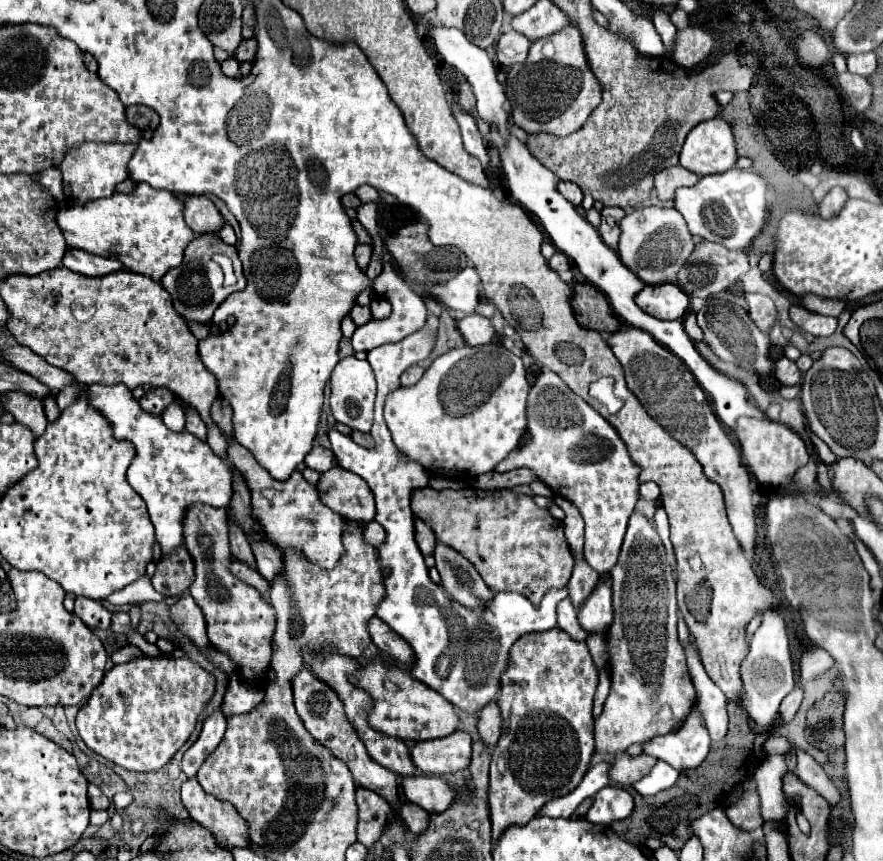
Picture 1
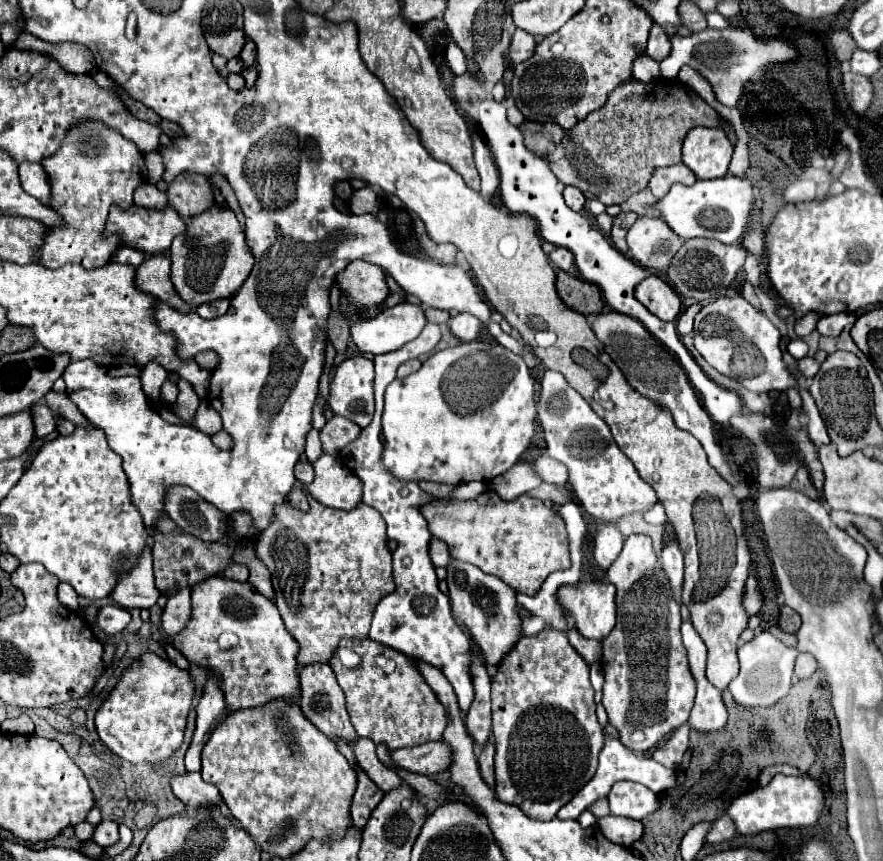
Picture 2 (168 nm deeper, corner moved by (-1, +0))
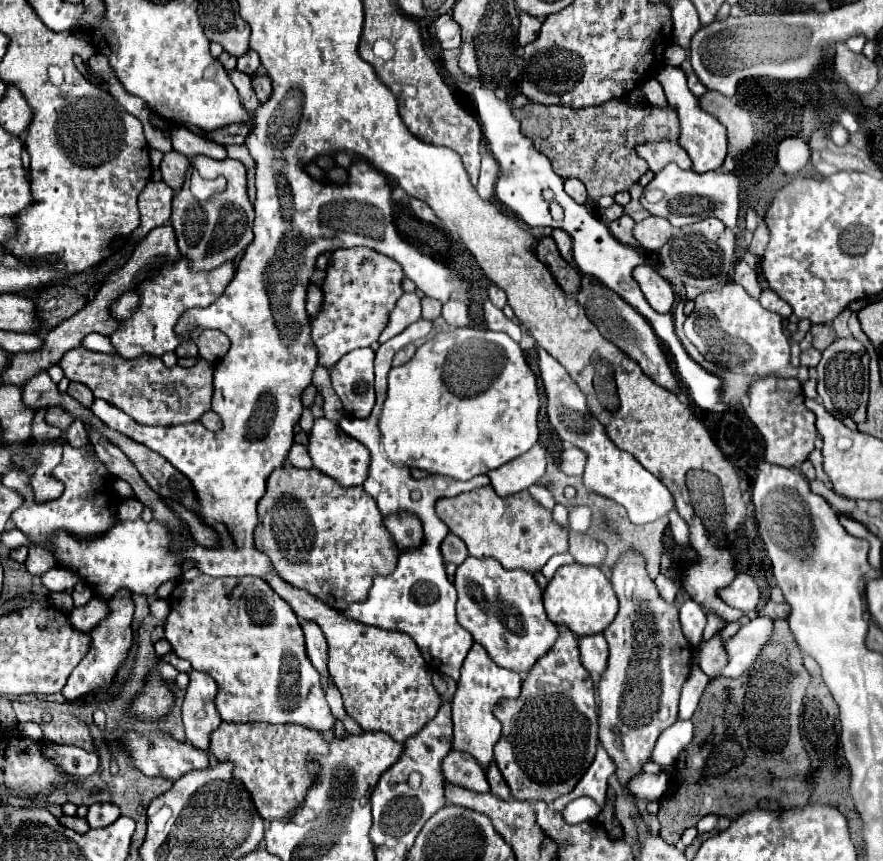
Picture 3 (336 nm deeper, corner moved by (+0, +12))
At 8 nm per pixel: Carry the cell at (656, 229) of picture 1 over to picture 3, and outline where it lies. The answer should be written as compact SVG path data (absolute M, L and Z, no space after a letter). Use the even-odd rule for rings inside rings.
M648 216L634 226L634 238L648 252L658 252L672 236L672 226L666 218Z

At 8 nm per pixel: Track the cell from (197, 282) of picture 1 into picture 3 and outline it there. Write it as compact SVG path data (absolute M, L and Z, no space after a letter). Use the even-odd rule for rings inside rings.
M196 156L192 158L192 166L196 166L200 176L206 176L206 178L224 176L226 178L224 192L214 196L208 202L198 202L192 194L186 192L188 180L182 186L182 190L176 192L174 202L172 202L170 222L176 232L180 254L188 260L194 272L208 272L208 270L222 266L224 262L238 258L240 252L244 252L246 246L250 246L250 242L254 240L254 234L252 234L254 208L246 194L246 168L238 160L226 158L218 162L206 156Z

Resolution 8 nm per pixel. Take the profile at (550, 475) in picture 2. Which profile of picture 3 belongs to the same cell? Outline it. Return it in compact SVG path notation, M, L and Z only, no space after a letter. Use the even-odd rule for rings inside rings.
M564 448L560 454L560 472L568 476L580 476L586 464L586 456L578 448Z

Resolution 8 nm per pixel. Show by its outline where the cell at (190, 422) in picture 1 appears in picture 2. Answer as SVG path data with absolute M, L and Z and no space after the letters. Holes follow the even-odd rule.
M179 380L177 386L179 386L179 398L177 398L175 406L173 406L173 412L179 418L183 418L187 424L191 424L193 414L195 414L197 406L199 406L199 398L197 398L193 386L187 380Z

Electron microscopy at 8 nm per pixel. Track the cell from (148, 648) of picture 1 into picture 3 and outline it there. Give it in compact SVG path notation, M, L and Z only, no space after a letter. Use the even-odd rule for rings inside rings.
M92 598L86 606L74 608L70 612L70 624L82 632L92 630L102 618L108 614L108 602L102 602L102 598Z

